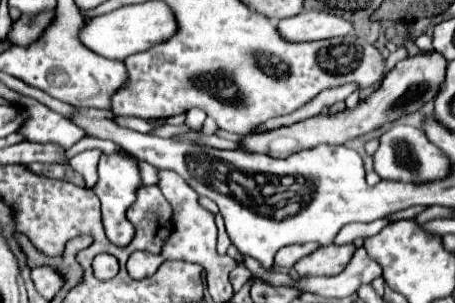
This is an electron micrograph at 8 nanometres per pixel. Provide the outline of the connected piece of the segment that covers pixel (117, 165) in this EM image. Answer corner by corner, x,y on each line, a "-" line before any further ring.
103,155
99,161
99,181
95,183
95,187
91,187
91,191
99,197
101,201
101,215
103,215
103,229
107,239
121,247
127,245
135,234
134,226
126,218
126,210
133,201
135,201
135,189
141,185
139,179
139,169
137,163
131,155

